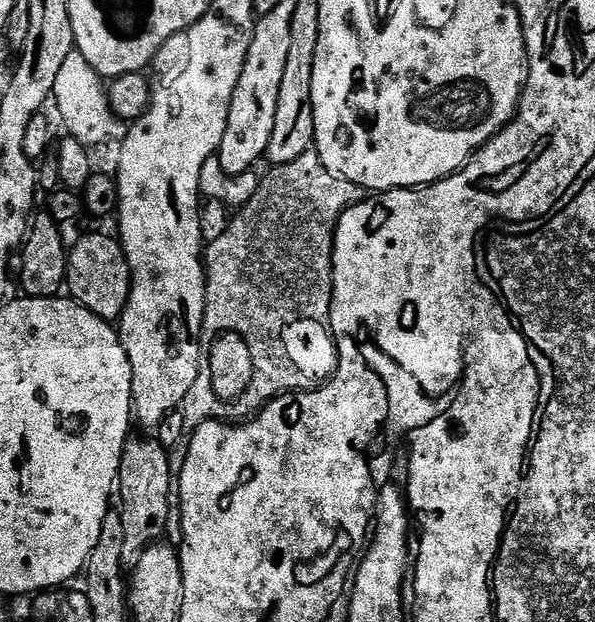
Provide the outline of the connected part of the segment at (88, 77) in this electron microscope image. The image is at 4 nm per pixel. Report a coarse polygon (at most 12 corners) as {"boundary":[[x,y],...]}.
{"boundary":[[77,49],[56,75],[52,102],[86,146],[123,137],[102,75]]}

